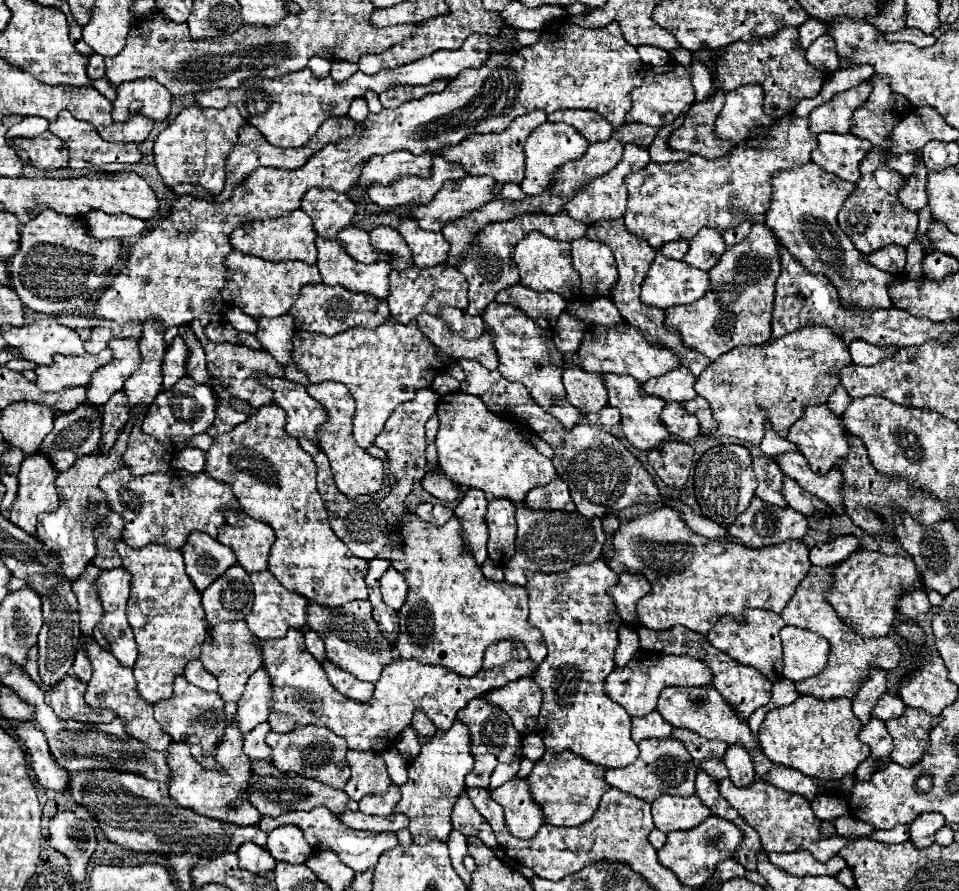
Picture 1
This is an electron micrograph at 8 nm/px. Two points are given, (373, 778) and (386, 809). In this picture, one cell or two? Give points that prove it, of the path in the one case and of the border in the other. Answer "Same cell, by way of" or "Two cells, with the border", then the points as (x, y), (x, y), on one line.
Two cells, with the border (358, 802), (360, 801), (360, 799), (362, 799), (362, 797), (365, 797), (366, 795), (385, 793), (390, 788), (390, 785), (393, 784)

